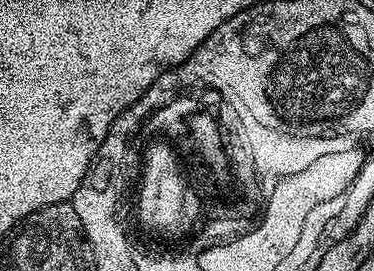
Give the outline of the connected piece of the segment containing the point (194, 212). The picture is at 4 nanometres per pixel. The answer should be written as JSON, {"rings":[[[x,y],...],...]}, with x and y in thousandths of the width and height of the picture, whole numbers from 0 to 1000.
{"rings":[[[460,531],[409,535],[388,565],[388,609],[377,646],[377,686],[382,690],[380,727],[372,734],[372,764],[361,775],[361,801],[369,801],[374,841],[401,863],[422,860],[430,875],[471,882],[519,856],[516,827],[521,804],[537,786],[527,756],[540,731],[532,712],[505,712],[495,683],[484,683],[479,631],[487,624],[487,598],[473,598],[473,579]]]}

